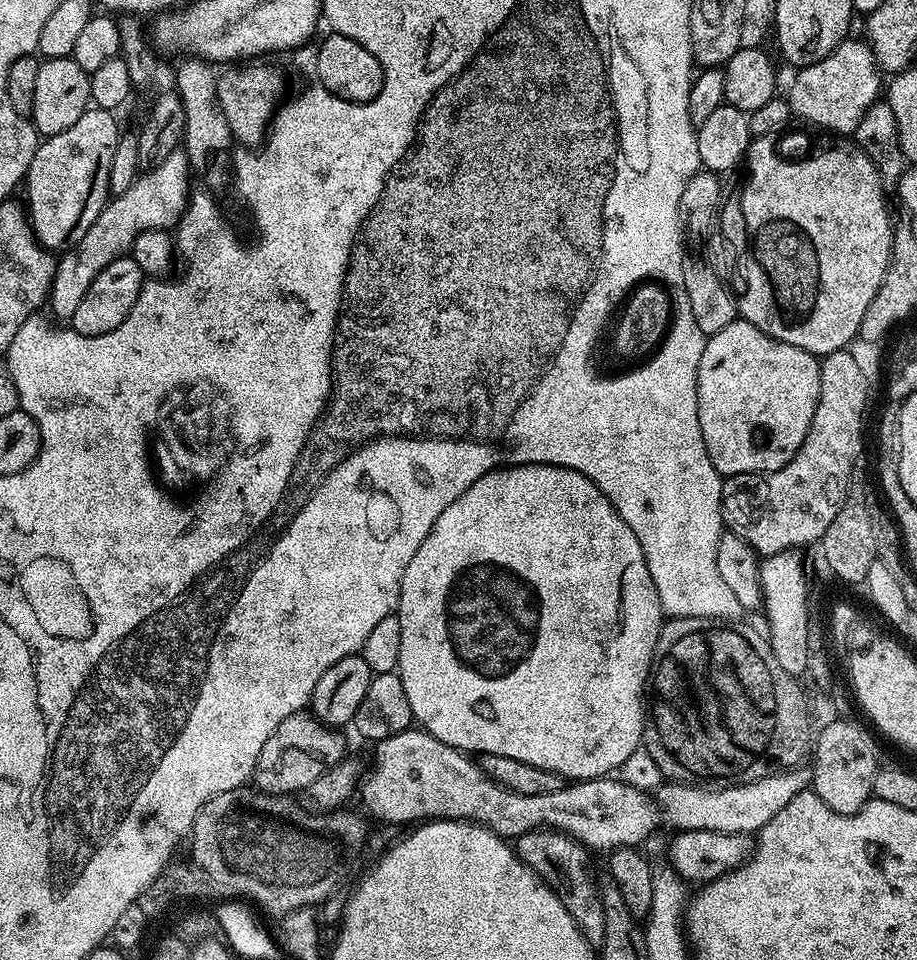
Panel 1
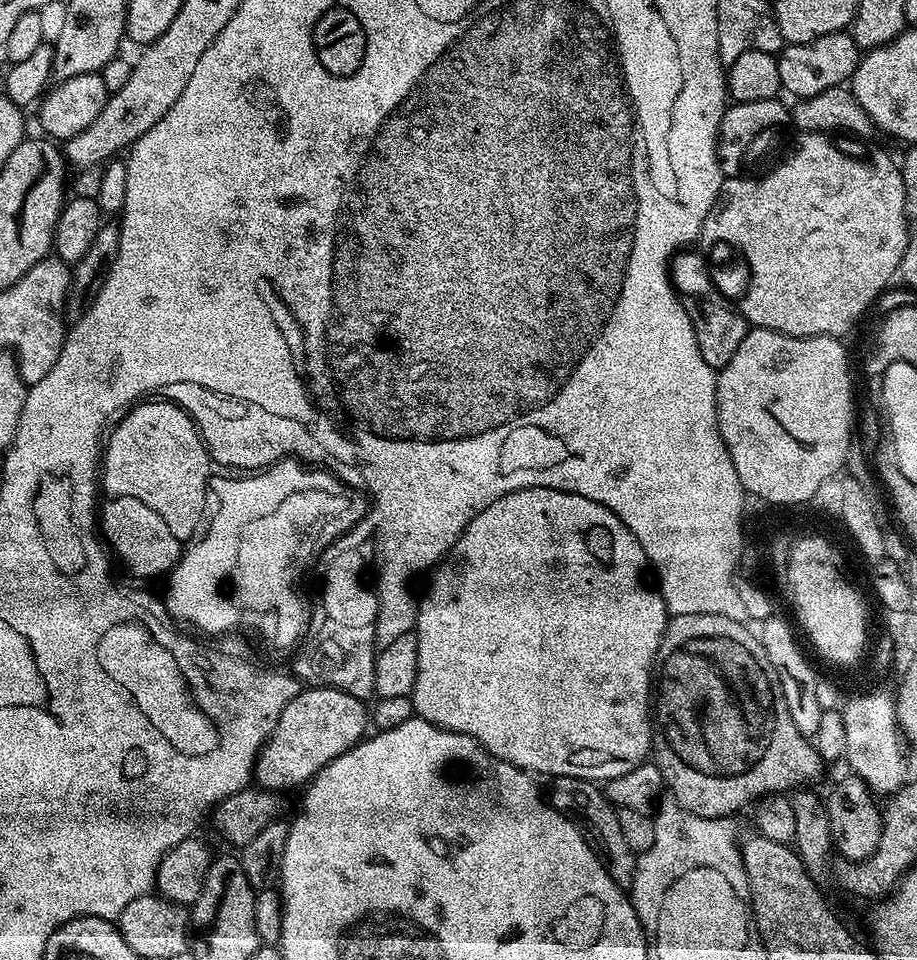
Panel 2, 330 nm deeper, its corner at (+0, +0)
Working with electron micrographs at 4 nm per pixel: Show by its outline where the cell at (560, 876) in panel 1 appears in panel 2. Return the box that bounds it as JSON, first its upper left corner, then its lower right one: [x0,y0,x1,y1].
[546,776,637,889]

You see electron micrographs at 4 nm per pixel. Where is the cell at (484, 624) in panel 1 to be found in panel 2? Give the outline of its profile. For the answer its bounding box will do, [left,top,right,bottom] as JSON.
[410,488,670,782]

